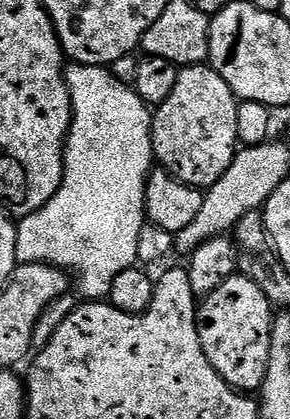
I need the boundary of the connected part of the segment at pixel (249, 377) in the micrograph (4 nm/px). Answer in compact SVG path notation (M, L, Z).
M245 276L225 280L197 306L201 348L223 379L240 392L259 392L269 364L270 332L273 319L271 301Z

